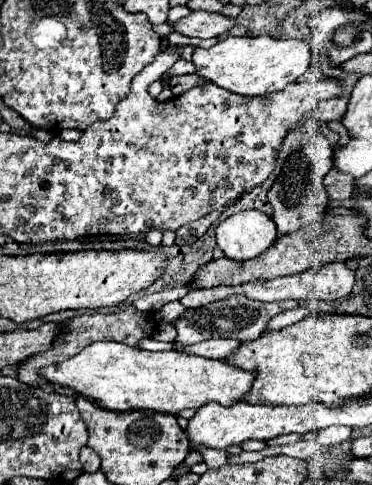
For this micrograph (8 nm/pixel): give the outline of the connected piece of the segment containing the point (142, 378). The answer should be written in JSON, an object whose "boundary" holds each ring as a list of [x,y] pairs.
{"boundary":[[[120,342],[90,344],[84,352],[64,362],[40,368],[40,376],[50,384],[74,390],[78,396],[92,400],[106,410],[152,410],[174,416],[184,408],[198,410],[208,402],[230,406],[236,400],[242,400],[254,380],[252,372],[244,372],[224,360],[196,358],[176,350],[146,352]]]}

